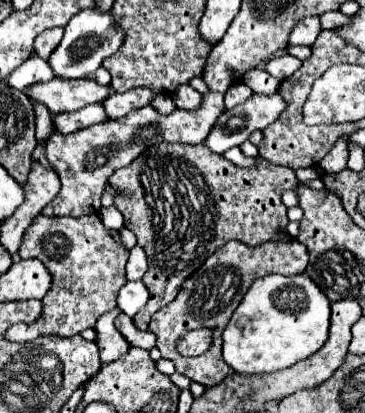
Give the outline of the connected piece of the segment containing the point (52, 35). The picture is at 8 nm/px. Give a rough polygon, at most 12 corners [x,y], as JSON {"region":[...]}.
{"region":[[63,27],[40,33],[34,41],[36,54],[47,61],[63,37]]}

